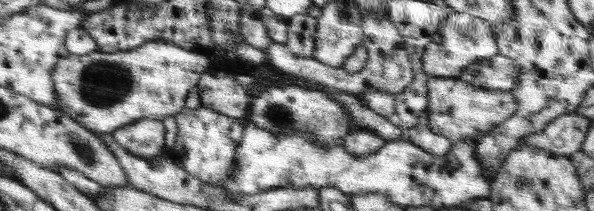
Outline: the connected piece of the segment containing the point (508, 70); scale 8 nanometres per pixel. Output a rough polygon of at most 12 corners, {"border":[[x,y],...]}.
{"border":[[504,55],[472,63],[458,79],[486,90],[515,88],[519,69]]}

